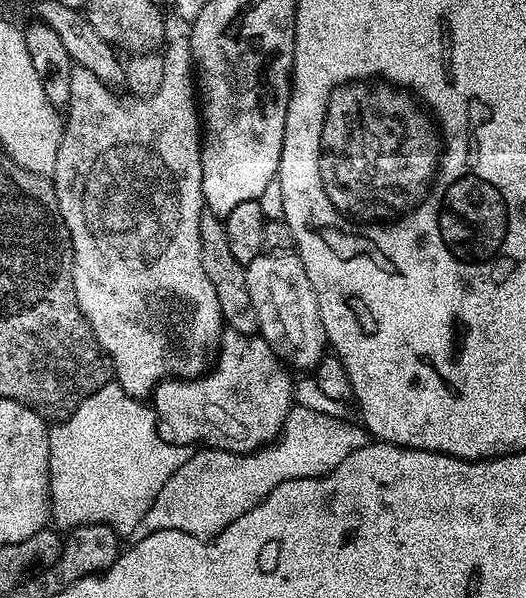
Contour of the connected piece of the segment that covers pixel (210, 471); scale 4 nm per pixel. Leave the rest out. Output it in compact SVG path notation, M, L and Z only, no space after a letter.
M294 404L289 409L289 414L285 417L285 423L281 426L281 432L275 441L268 446L262 446L260 450L253 450L250 454L236 454L230 450L198 449L187 460L187 464L179 467L171 476L171 480L163 484L163 492L159 492L151 508L147 508L147 516L143 516L139 524L135 524L131 535L132 541L143 540L157 530L178 530L206 540L214 538L216 534L223 532L223 528L227 528L227 524L239 520L243 512L255 508L255 504L264 500L279 484L296 478L317 478L321 474L329 474L347 456L351 456L351 452L366 446L365 427L356 421L353 422L344 422L343 419L332 418L321 410Z

